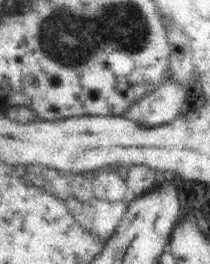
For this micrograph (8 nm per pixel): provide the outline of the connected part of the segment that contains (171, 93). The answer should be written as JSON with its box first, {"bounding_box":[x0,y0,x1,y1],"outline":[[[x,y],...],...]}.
{"bounding_box":[121,81,193,126],"outline":[[[166,81],[155,91],[135,101],[121,115],[143,126],[161,126],[179,116],[190,104],[193,95],[174,81]]]}

